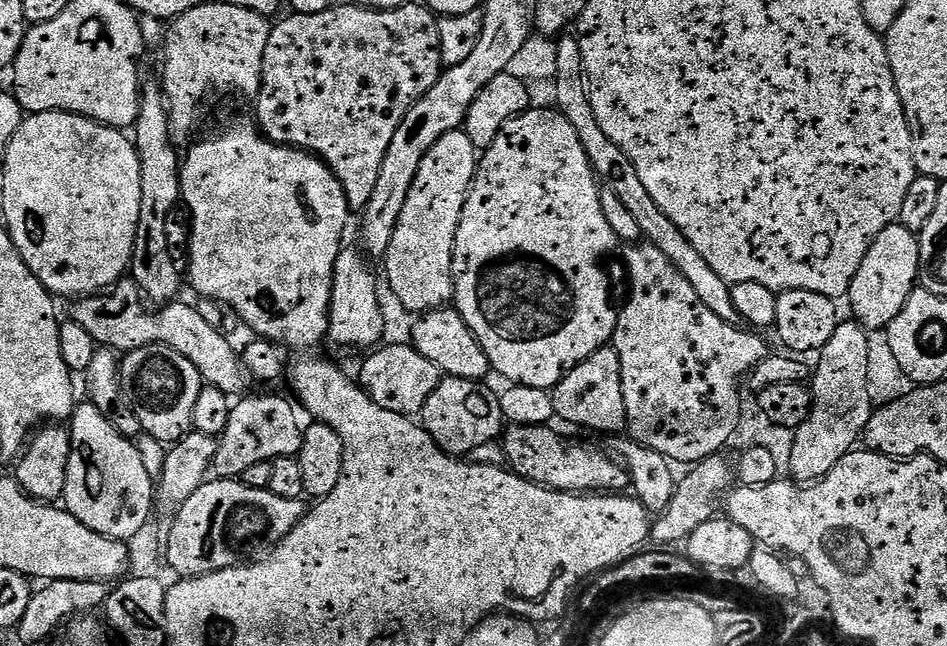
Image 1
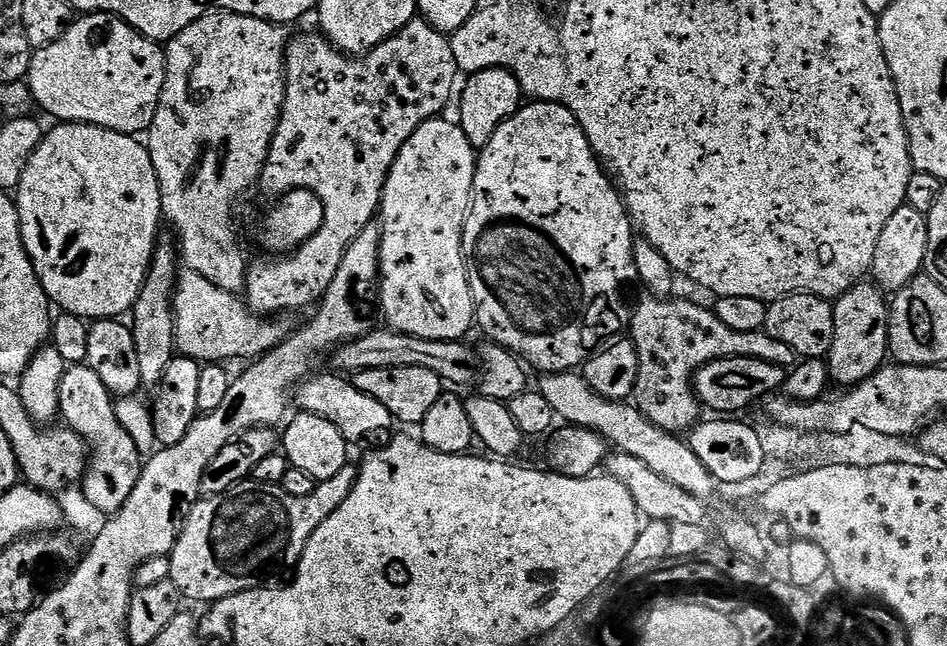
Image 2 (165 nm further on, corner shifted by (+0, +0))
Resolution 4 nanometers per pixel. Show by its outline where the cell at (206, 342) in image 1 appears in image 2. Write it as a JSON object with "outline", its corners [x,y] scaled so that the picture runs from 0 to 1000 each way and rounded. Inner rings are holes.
{"outline":[[[354,574],[351,576],[342,576],[339,582],[326,580],[313,596],[310,625],[312,630],[314,625],[317,638],[344,647],[344,653],[354,659],[357,672],[361,672],[361,678],[369,684],[384,681],[388,675],[397,675],[400,669],[408,667],[410,661],[415,661],[416,652],[412,635],[408,635],[403,622],[391,616],[391,610],[382,610],[382,604],[378,604],[378,598],[374,598],[371,587]]]}

